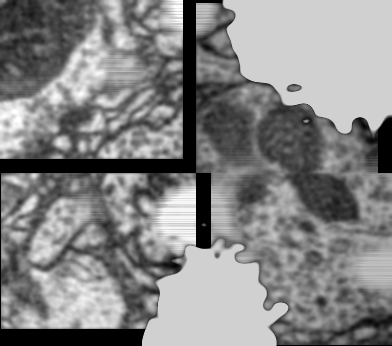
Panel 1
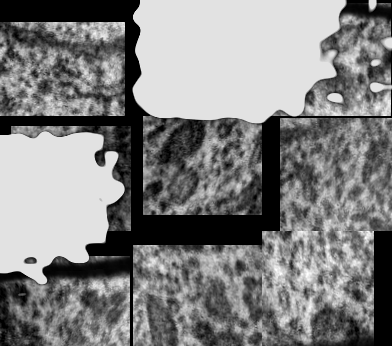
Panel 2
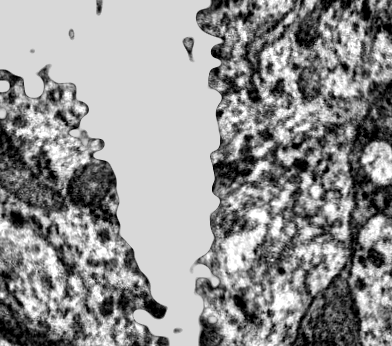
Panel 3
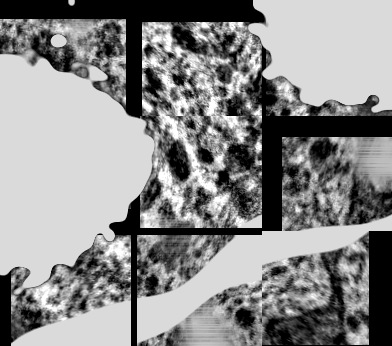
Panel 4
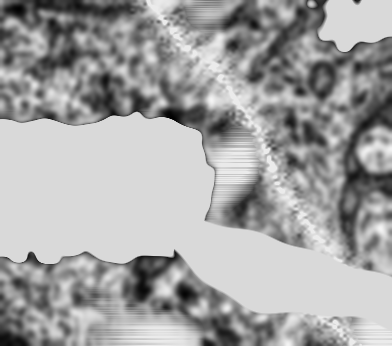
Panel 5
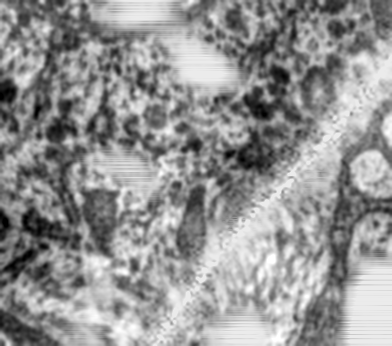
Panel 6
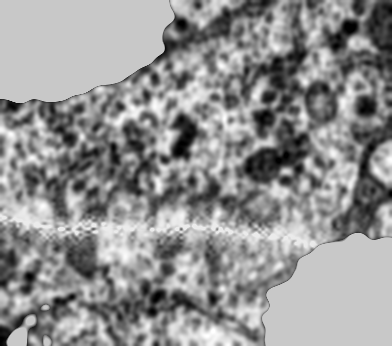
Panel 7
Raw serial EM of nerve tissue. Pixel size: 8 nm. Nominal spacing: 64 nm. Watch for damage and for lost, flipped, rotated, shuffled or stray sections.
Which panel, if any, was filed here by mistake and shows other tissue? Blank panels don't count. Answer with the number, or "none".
1

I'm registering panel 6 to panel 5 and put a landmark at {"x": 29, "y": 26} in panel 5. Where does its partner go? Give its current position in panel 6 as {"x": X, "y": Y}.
{"x": 34, "y": 34}

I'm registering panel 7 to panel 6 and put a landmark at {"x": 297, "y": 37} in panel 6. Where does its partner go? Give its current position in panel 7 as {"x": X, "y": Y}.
{"x": 300, "y": 51}

